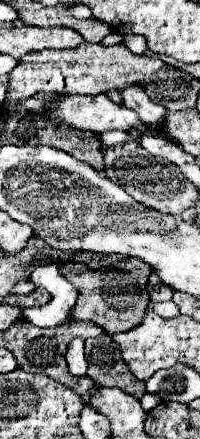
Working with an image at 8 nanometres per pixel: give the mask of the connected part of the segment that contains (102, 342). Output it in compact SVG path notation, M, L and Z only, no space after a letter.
M104 332L96 338L86 340L88 376L96 386L120 388L138 400L146 394L144 382L136 380L120 356L120 346Z

